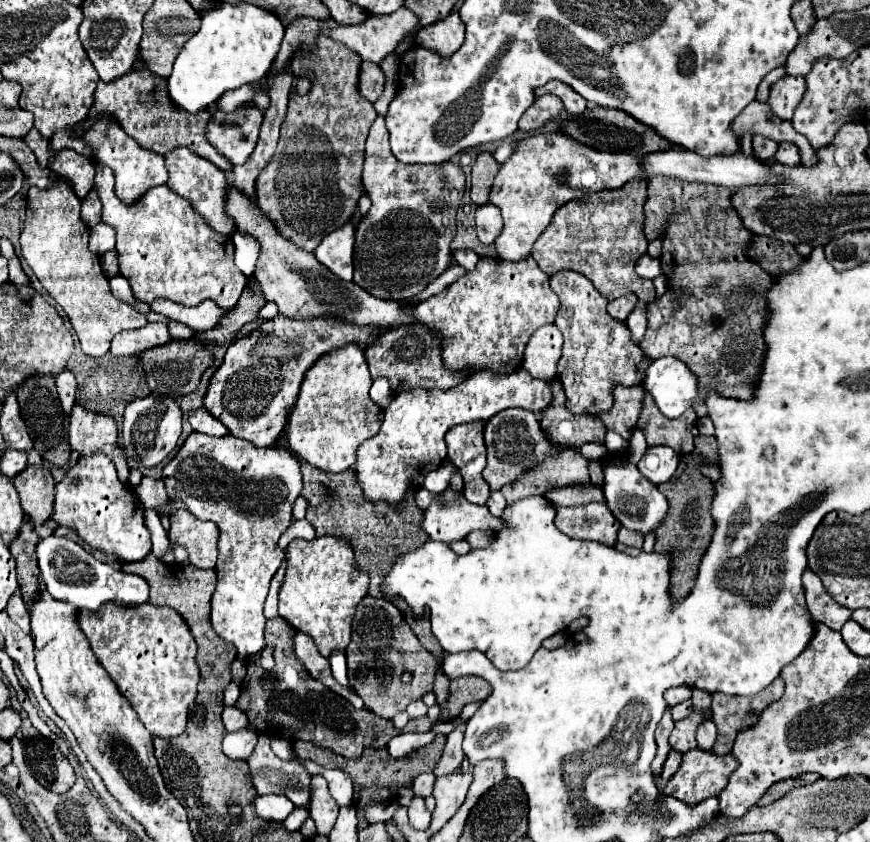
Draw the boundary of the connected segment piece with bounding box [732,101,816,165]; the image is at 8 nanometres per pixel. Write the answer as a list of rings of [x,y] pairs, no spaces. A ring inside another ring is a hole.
[[[752,101],[736,119],[732,125],[732,131],[738,135],[738,139],[746,133],[750,135],[762,135],[768,137],[772,141],[790,141],[796,143],[800,147],[800,157],[804,165],[814,165],[816,157],[814,157],[814,149],[810,147],[808,139],[804,135],[800,135],[798,131],[794,131],[790,121],[778,119],[772,111],[768,103],[760,103],[760,101]]]

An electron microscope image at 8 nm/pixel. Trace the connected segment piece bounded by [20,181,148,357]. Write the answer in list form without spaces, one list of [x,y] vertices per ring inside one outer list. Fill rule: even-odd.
[[[56,181],[48,189],[34,185],[28,189],[28,209],[20,233],[20,245],[22,257],[28,261],[42,287],[70,317],[86,355],[102,357],[110,349],[110,341],[116,333],[140,329],[148,323],[142,313],[110,293],[108,277],[102,271],[100,259],[88,249],[88,227],[80,219],[80,199],[62,181]]]

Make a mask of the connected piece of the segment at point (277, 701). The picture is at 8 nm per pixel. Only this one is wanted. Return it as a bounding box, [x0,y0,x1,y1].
[236,619,400,759]

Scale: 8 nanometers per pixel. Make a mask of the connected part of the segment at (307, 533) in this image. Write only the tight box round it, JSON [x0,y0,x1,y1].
[278,519,316,549]

